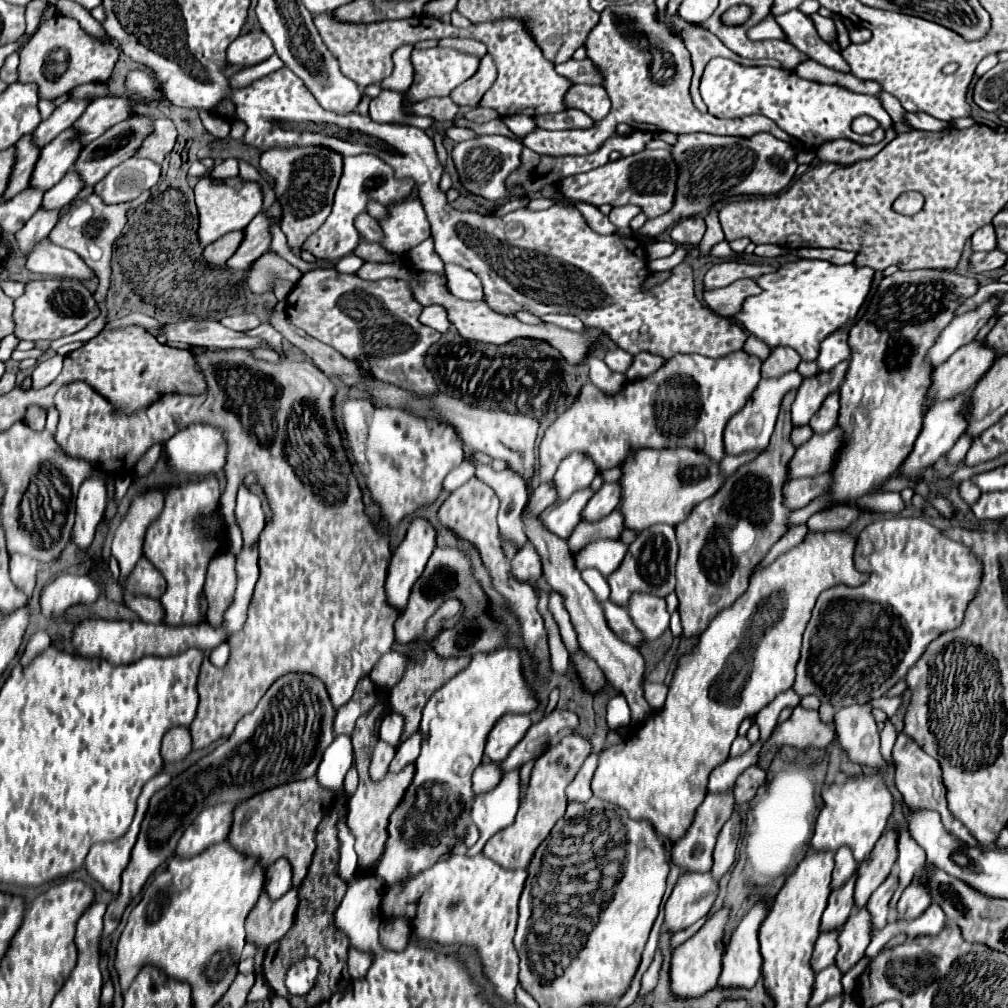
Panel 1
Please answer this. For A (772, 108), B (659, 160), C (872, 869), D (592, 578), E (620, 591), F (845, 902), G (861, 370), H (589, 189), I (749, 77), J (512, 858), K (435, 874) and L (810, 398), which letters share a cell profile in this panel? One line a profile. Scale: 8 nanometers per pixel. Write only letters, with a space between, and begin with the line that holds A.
A I
B H
C
D
E
F
G
J
K
L

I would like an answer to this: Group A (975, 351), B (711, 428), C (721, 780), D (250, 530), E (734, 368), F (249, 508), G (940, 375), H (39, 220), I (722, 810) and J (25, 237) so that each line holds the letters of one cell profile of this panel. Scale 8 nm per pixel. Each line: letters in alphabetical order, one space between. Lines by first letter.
A G
B E
C
D F
H J
I

